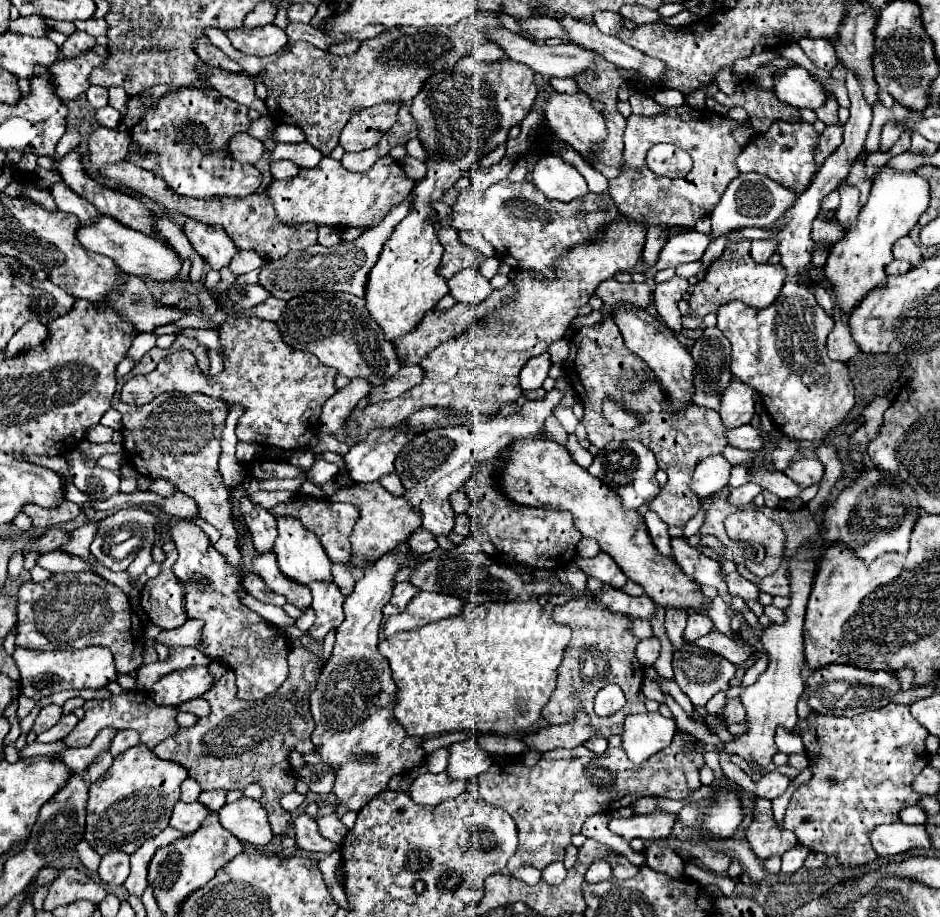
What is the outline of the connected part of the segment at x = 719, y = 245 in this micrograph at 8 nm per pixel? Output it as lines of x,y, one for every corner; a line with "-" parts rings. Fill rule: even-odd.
728,233
721,235
708,246
704,253
704,258
702,259
702,266
700,270
698,270
698,274
696,274
696,278
698,278
698,280
702,280
702,278
706,276
706,270
711,262
722,255
724,248
726,247
726,243
728,242
728,236

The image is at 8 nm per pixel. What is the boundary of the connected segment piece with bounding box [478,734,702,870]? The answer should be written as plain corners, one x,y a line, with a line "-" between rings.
676,734
664,752
658,752
640,766
632,764
620,748
608,748
602,756
596,756
584,746
546,752
532,768
522,764
492,764
488,772
478,776
478,794
482,800
506,810
516,822
518,850
508,860
508,868
534,866
544,870
548,864
564,860
572,836
594,814
632,806
642,796
688,798
702,786
698,768
692,760
686,760
686,750
696,750
696,744
694,736

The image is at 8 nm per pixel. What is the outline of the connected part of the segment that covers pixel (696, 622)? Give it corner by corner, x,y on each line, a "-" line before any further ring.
692,614
692,616
688,616
688,626
684,630
684,642
694,642
696,638
708,634
710,630
712,630
712,620
706,614
704,616

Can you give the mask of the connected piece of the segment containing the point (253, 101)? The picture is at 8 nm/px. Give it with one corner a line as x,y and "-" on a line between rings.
208,66
206,74
208,74
210,88
218,90
222,96
228,96
228,98
236,100
238,104
254,108
260,116
268,114
264,100
260,100
254,92
254,80
250,76
230,74
230,72
224,72
220,68
212,68
212,66

